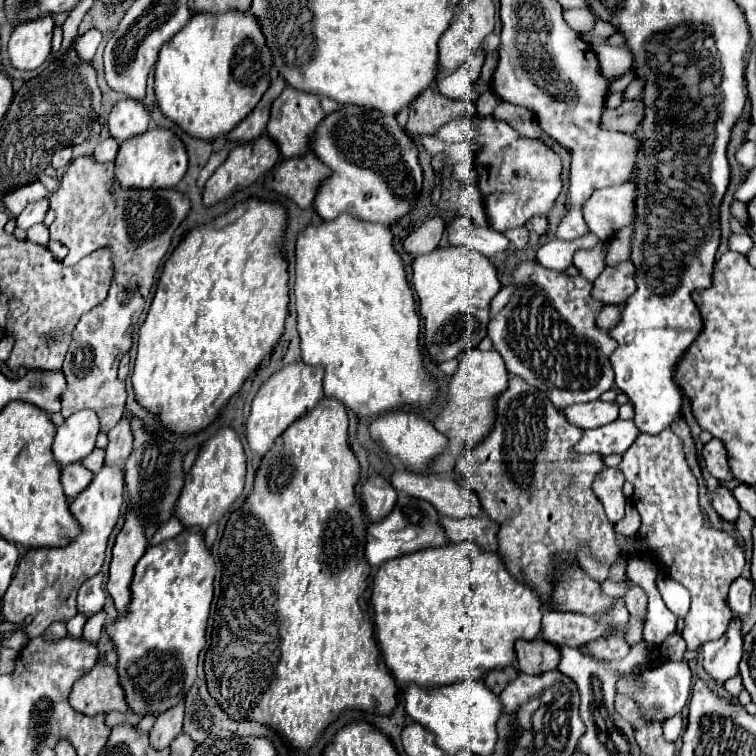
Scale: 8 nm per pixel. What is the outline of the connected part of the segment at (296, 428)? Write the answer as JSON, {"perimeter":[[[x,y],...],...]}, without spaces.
{"perimeter":[[[321,398],[321,404],[313,408],[313,412],[307,412],[301,416],[301,420],[295,420],[283,434],[277,444],[273,444],[273,452],[267,452],[257,468],[255,484],[251,494],[247,496],[245,504],[231,512],[219,550],[221,550],[221,592],[217,596],[215,606],[215,628],[211,634],[211,646],[207,650],[205,658],[205,676],[207,676],[207,688],[209,694],[217,700],[217,704],[235,720],[257,720],[261,724],[271,726],[281,736],[285,736],[293,746],[307,750],[315,744],[319,734],[333,722],[339,714],[347,710],[361,710],[375,712],[377,714],[391,714],[397,706],[397,684],[387,670],[381,650],[377,646],[374,634],[374,623],[369,616],[369,606],[363,600],[363,592],[367,590],[367,578],[369,578],[369,564],[365,562],[365,532],[367,524],[363,518],[363,506],[361,500],[355,496],[355,484],[359,482],[359,462],[355,454],[351,452],[349,438],[347,438],[347,408],[333,400],[333,398]]]}

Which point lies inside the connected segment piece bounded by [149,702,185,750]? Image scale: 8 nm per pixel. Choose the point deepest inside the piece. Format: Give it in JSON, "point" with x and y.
{"point":[169,724]}

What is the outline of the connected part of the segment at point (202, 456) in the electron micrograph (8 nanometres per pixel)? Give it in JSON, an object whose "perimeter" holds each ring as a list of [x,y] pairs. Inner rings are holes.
{"perimeter":[[[219,428],[201,448],[195,464],[185,476],[185,486],[177,504],[177,518],[185,528],[197,526],[205,530],[217,522],[229,506],[241,496],[245,482],[245,452],[233,428]]]}

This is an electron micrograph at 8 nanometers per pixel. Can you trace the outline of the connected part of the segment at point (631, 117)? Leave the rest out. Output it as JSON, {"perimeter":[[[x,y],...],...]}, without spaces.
{"perimeter":[[[641,98],[625,100],[619,108],[607,110],[601,118],[601,124],[607,130],[635,134],[637,128],[641,128],[641,116],[645,116],[645,104],[641,104]]]}

